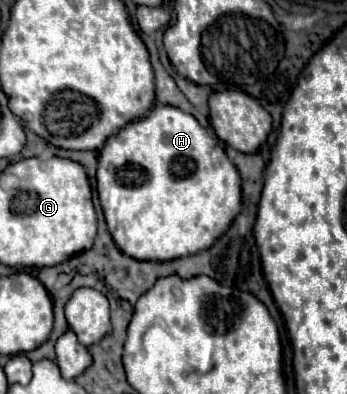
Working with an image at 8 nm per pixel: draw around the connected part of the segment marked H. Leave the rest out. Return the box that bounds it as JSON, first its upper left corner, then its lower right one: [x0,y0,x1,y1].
[98,103,242,261]

